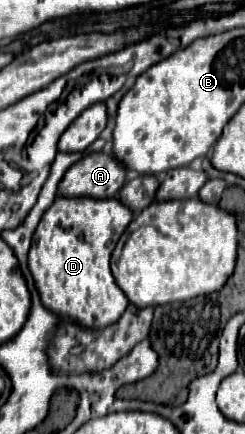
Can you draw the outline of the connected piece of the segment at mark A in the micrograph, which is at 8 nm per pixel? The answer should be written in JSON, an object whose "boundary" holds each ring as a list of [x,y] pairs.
{"boundary":[[[90,153],[66,171],[58,195],[110,199],[116,197],[124,181],[126,167],[114,155]]]}

